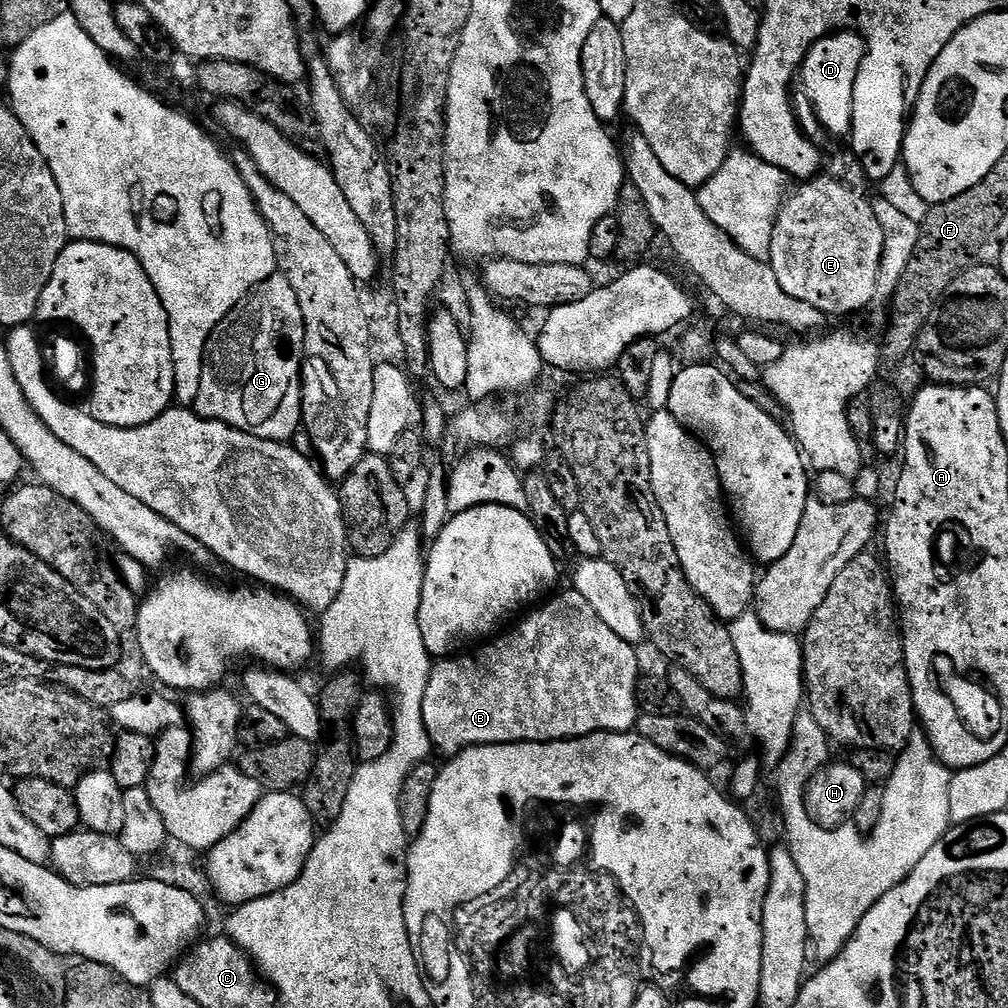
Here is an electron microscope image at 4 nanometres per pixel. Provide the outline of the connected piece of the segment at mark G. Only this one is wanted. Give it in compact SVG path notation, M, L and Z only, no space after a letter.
M279 274L266 278L244 296L218 322L210 334L202 362L202 382L198 385L198 398L194 410L202 418L229 424L231 428L254 434L263 440L288 442L302 428L302 386L300 372L304 369L304 319L298 294L290 282Z

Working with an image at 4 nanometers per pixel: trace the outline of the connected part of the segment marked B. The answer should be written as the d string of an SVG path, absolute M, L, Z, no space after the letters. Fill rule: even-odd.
M575 590L543 604L536 606L541 608L533 607L533 612L505 636L497 635L491 642L481 643L477 652L468 650L463 655L441 659L433 667L426 686L424 721L433 749L444 758L480 744L549 744L551 740L577 740L595 732L631 733L635 729L636 682L642 675L637 649L618 638L594 614L594 606Z

